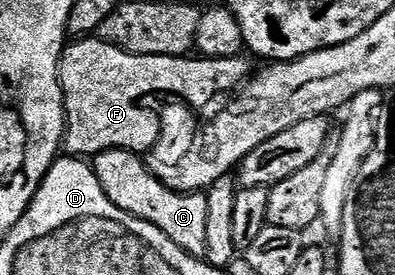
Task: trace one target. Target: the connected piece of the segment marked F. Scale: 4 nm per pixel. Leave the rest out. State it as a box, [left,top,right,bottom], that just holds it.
[60,38,249,158]

